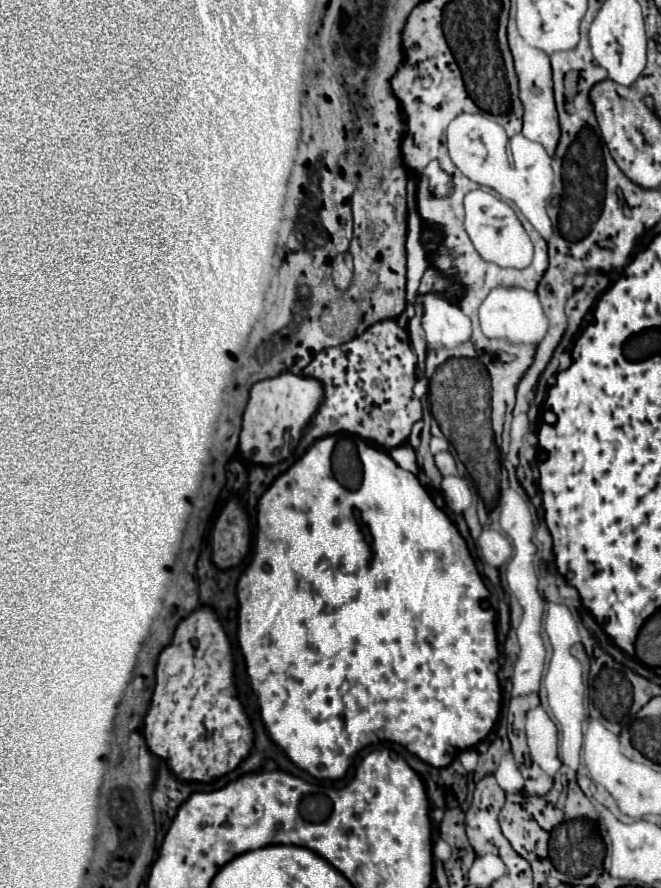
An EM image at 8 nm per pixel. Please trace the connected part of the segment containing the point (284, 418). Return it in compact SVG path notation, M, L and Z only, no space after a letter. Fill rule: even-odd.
M282 372L276 378L260 380L252 386L250 400L244 412L240 450L242 456L256 464L278 464L286 460L298 446L306 422L312 420L324 400L324 384L310 376Z

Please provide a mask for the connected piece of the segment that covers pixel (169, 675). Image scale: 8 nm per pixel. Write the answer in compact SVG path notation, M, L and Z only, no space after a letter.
M200 606L190 616L186 616L178 624L172 642L160 652L156 664L156 688L150 702L150 710L146 714L144 736L148 748L156 756L164 758L180 780L212 782L224 776L226 772L234 770L242 762L242 758L248 756L252 748L254 730L250 718L246 716L244 706L236 698L232 668L234 662L232 662L232 648L228 636L216 612L210 606Z

